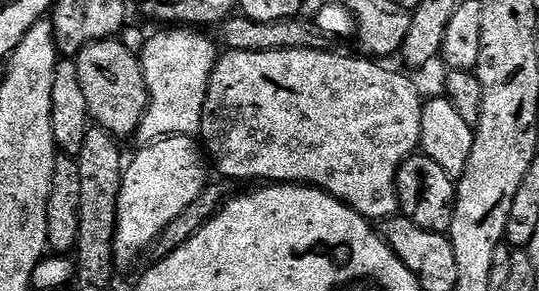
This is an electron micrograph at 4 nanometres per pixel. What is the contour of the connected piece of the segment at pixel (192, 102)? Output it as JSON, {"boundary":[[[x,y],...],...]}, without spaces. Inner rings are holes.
{"boundary":[[[178,26],[173,30],[158,30],[147,39],[140,59],[150,91],[150,106],[136,133],[140,141],[151,142],[167,136],[193,137],[201,129],[210,75],[220,55],[219,45],[206,36],[209,35],[205,31]]]}

